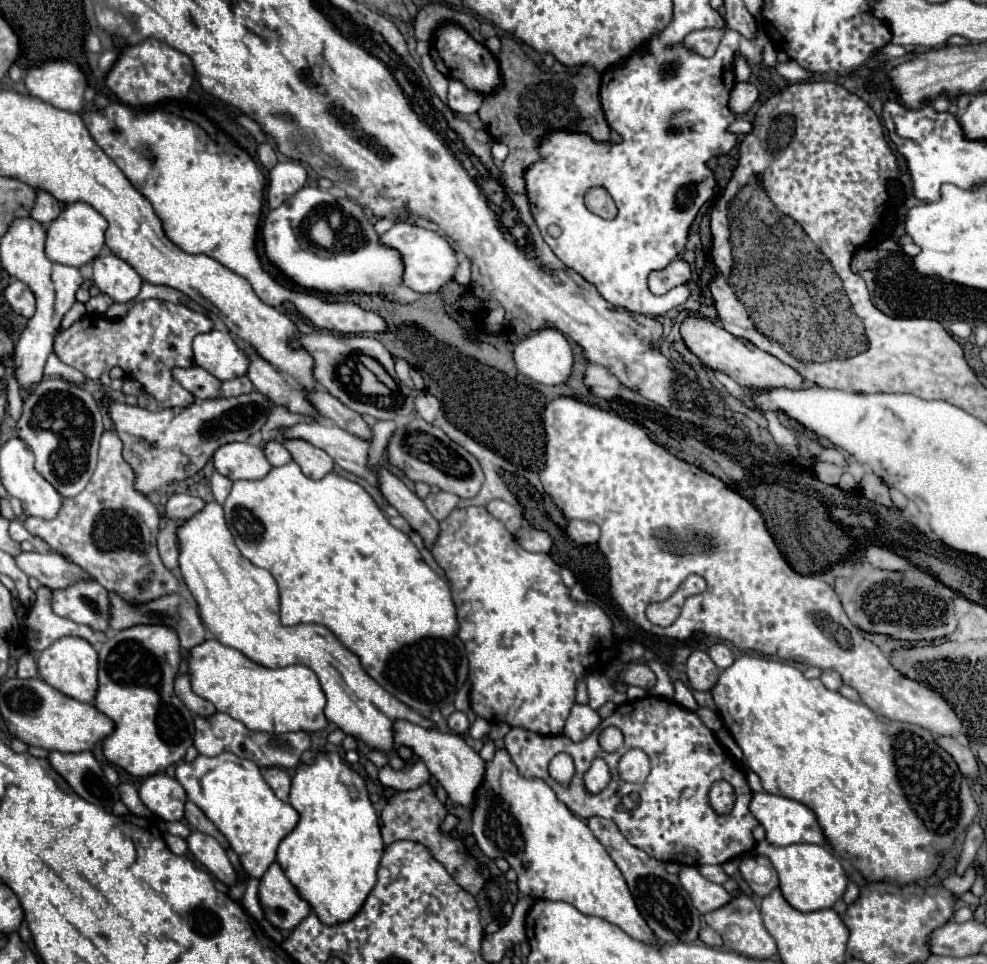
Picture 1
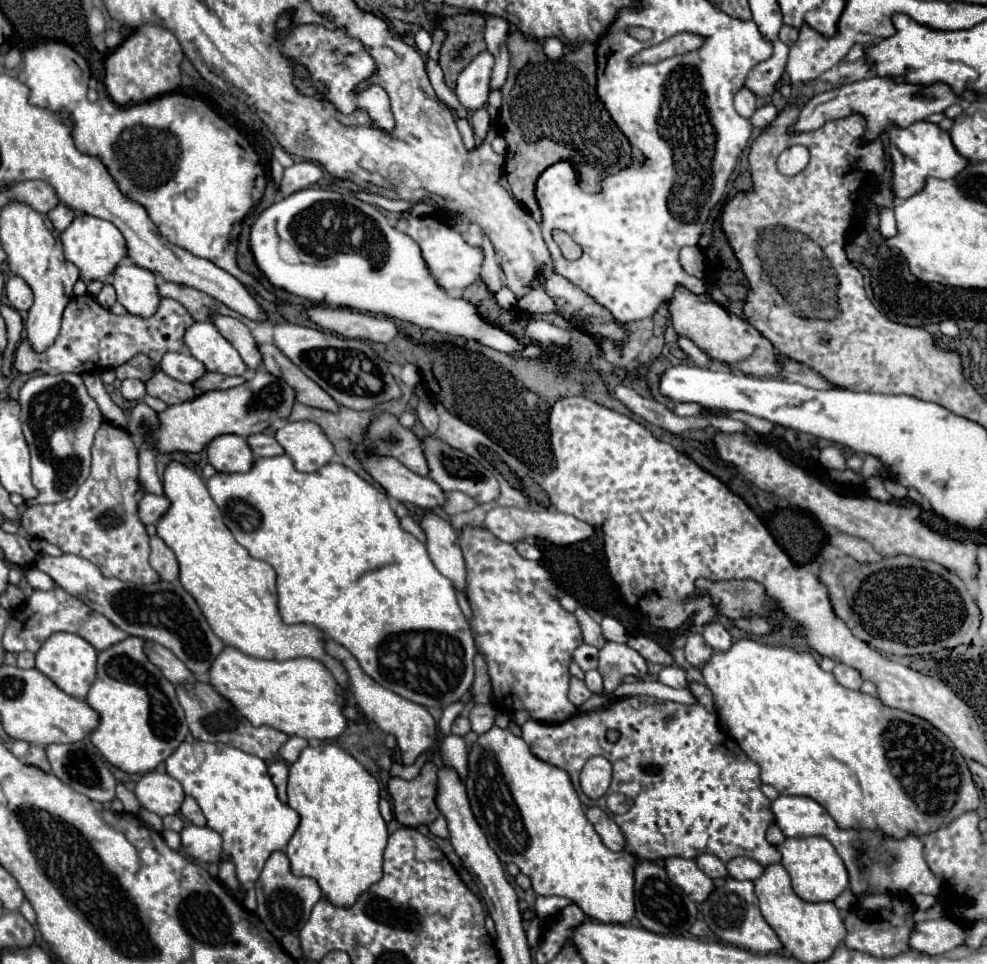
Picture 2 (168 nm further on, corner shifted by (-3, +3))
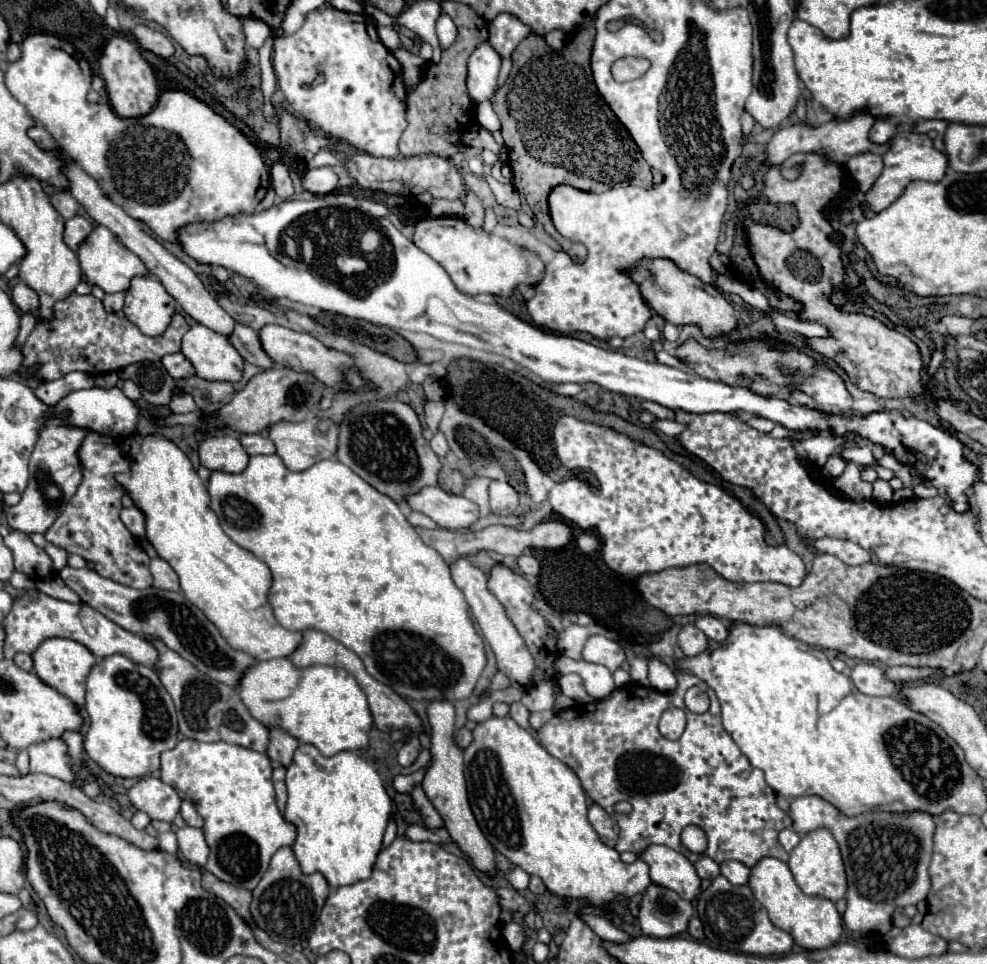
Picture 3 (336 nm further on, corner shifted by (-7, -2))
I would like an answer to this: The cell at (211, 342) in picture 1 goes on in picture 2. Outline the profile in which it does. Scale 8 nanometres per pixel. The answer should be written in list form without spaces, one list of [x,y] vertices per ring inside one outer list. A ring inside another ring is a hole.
[[[196,322],[184,336],[188,352],[200,360],[208,372],[220,372],[228,376],[242,376],[246,364],[234,346],[220,334],[212,322]]]

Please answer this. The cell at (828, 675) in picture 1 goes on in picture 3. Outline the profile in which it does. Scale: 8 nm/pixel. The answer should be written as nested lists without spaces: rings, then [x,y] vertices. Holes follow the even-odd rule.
[[[874,663],[854,665],[850,671],[850,677],[852,677],[854,685],[858,687],[858,691],[862,691],[864,695],[884,697],[884,695],[896,695],[900,689],[894,681],[890,681],[886,677],[884,667],[878,667]]]

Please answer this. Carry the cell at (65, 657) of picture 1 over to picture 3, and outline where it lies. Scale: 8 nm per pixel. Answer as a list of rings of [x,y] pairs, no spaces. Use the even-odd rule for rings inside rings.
[[[46,639],[38,645],[38,649],[32,653],[34,659],[34,671],[36,675],[56,689],[58,693],[66,695],[70,701],[74,701],[78,707],[82,707],[82,695],[86,693],[86,675],[90,673],[90,667],[94,667],[94,655],[80,643],[72,639]]]

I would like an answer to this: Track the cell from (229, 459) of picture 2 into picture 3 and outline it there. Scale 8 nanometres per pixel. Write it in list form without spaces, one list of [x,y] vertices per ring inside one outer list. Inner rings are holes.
[[[210,435],[198,447],[198,457],[210,471],[238,473],[246,469],[248,455],[232,435]]]

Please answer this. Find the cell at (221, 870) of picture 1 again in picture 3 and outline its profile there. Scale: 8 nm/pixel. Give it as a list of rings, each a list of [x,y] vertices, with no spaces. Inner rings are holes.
[[[184,825],[184,827],[180,827],[180,829],[176,831],[176,837],[178,837],[178,849],[182,851],[182,855],[184,855],[192,865],[204,867],[210,849],[206,847],[206,841],[204,841],[202,831],[196,829],[196,827]]]

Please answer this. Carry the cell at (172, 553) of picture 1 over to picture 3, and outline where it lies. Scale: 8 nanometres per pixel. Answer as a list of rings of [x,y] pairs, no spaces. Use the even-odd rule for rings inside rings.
[[[160,557],[152,559],[150,563],[150,573],[154,577],[154,587],[158,589],[166,589],[166,591],[180,591],[178,585],[178,575],[174,573],[174,569]]]

